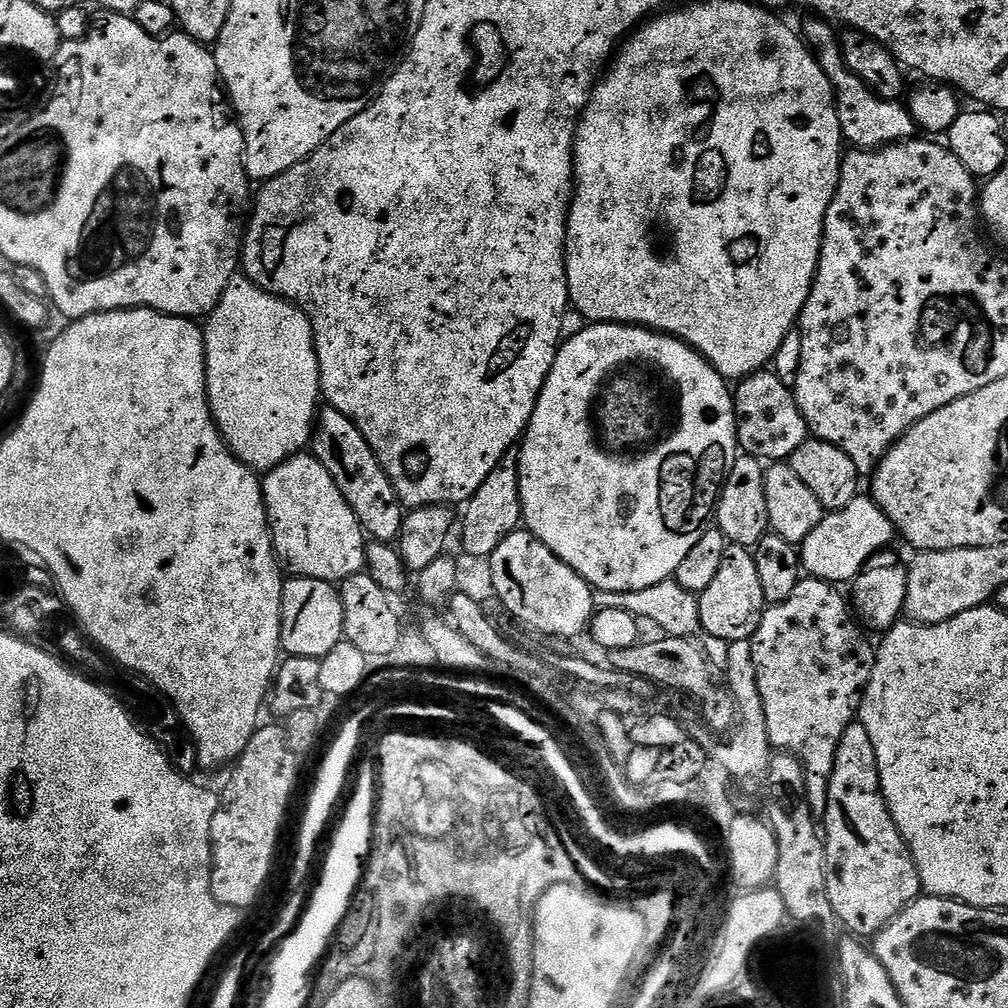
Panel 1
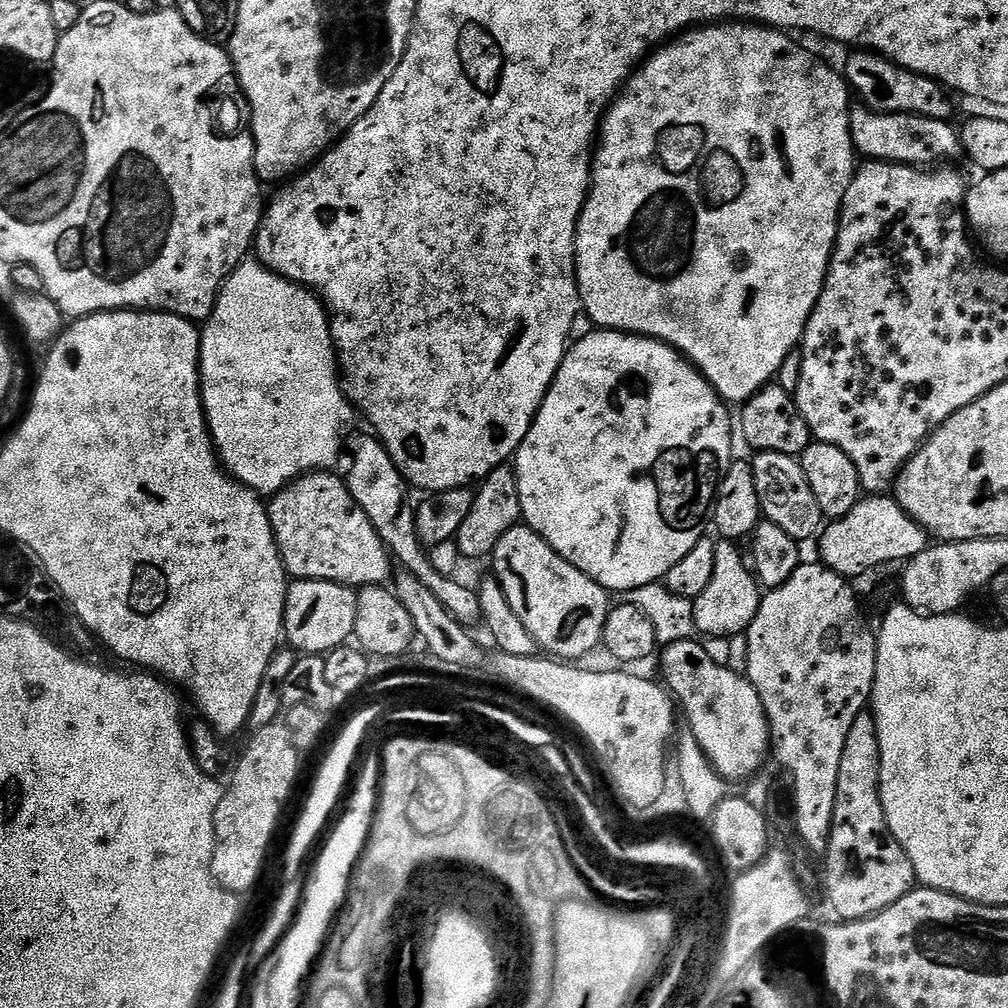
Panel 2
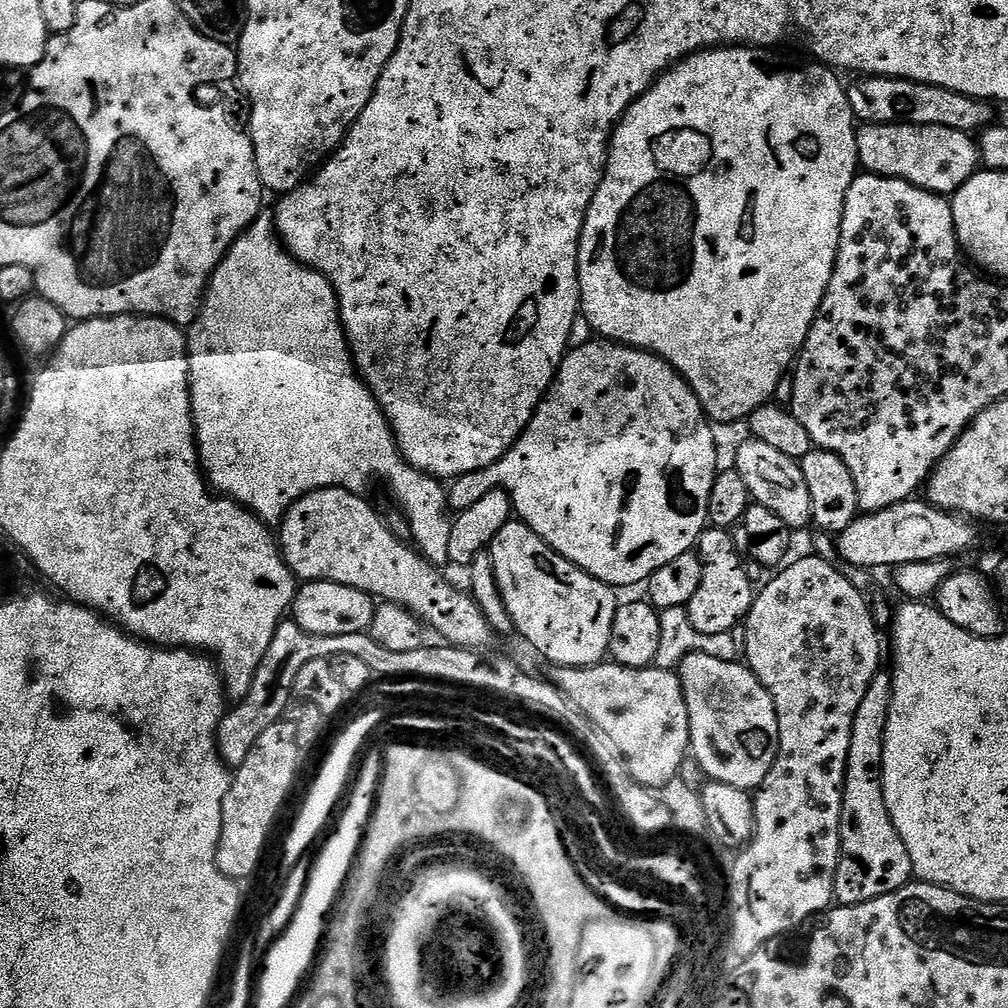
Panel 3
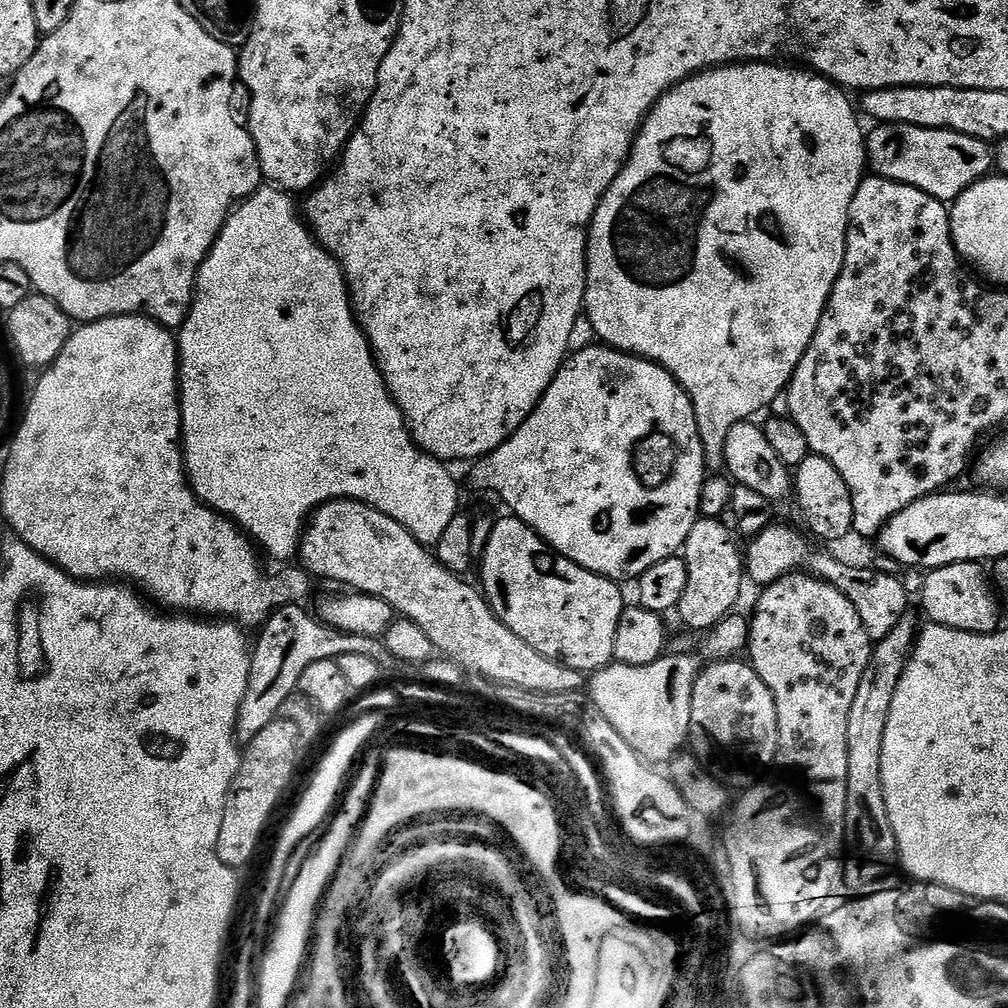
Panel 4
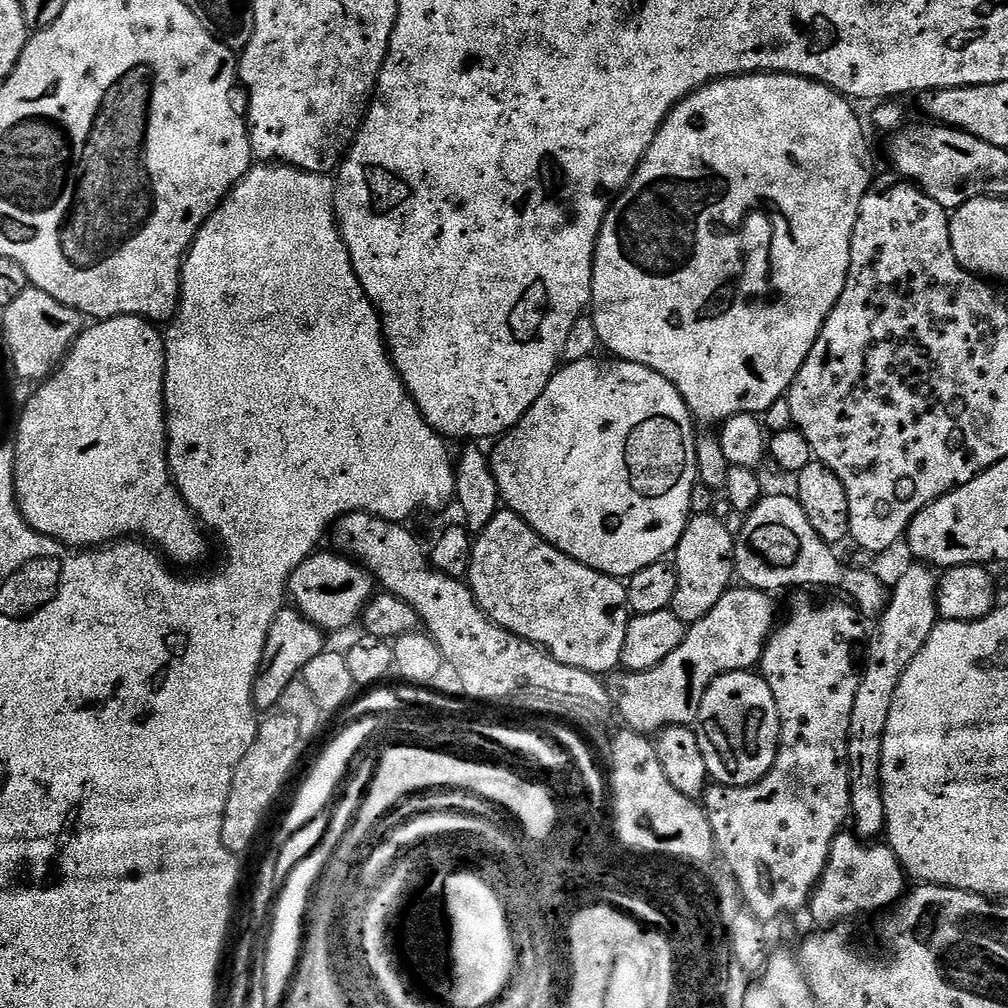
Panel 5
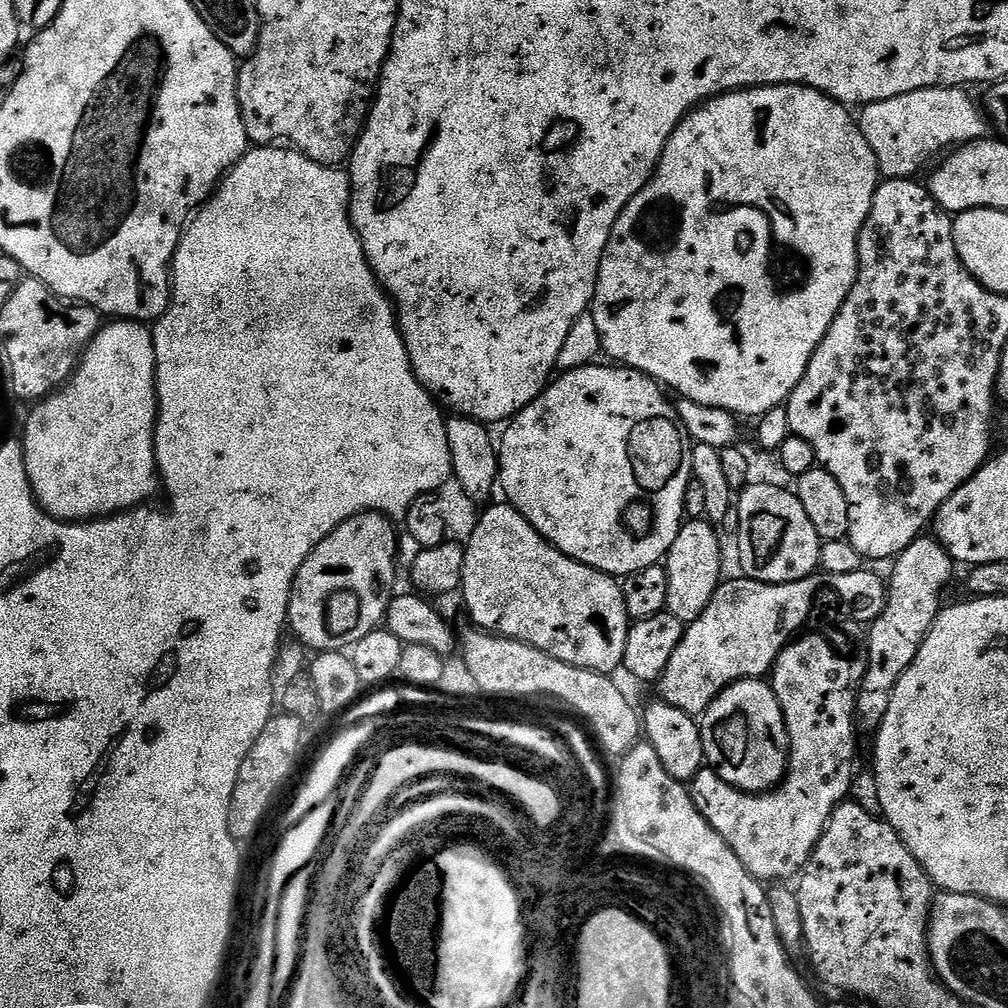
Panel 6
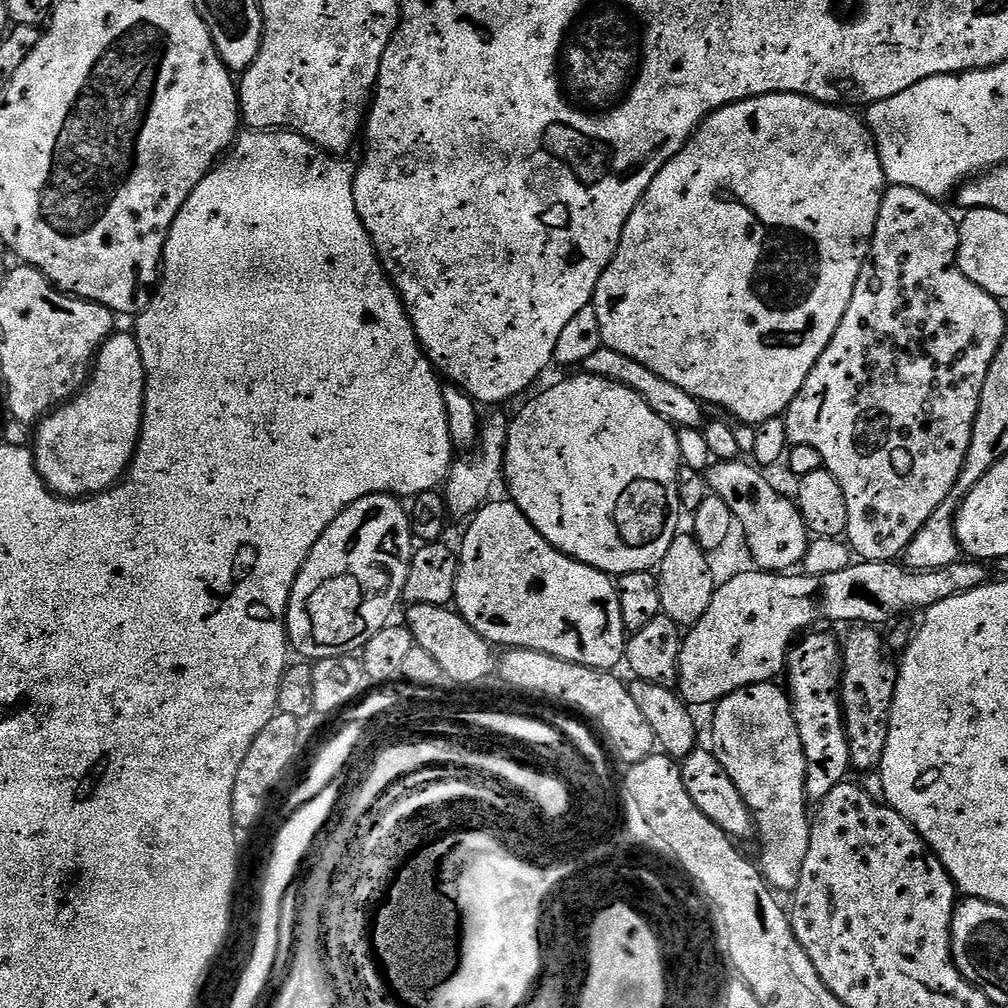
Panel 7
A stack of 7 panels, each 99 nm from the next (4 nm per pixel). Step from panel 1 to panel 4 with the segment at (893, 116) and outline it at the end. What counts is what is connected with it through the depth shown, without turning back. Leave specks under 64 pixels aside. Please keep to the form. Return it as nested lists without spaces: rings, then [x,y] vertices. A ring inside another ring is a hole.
[[[881,124],[875,125],[873,132],[866,136],[868,149],[868,164],[871,171],[885,180],[893,180],[906,186],[914,186],[936,200],[951,202],[965,192],[970,186],[985,179],[994,168],[994,152],[985,141],[970,138],[961,132],[951,132],[945,128],[923,128],[909,124]]]

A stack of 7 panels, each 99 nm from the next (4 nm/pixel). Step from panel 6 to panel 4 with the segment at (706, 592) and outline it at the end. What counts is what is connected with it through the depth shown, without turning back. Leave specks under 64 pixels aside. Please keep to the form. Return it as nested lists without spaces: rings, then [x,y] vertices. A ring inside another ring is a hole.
[[[723,519],[696,521],[690,530],[682,549],[686,562],[686,594],[678,609],[678,617],[693,633],[707,633],[733,615],[736,603],[740,600],[740,591],[746,585],[746,560],[742,548],[736,545],[733,529],[724,525]]]

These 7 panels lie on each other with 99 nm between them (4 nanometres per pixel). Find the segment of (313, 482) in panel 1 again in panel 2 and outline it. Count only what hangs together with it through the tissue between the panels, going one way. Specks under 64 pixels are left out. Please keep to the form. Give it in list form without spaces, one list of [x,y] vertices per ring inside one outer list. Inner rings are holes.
[[[328,470],[309,472],[306,476],[300,476],[287,484],[283,490],[271,497],[267,505],[268,517],[274,530],[276,545],[280,551],[280,557],[289,577],[297,580],[325,580],[335,584],[346,584],[353,590],[359,590],[378,584],[381,586],[389,583],[394,572],[394,561],[388,547],[378,538],[370,518],[354,502],[347,483],[340,480]]]

